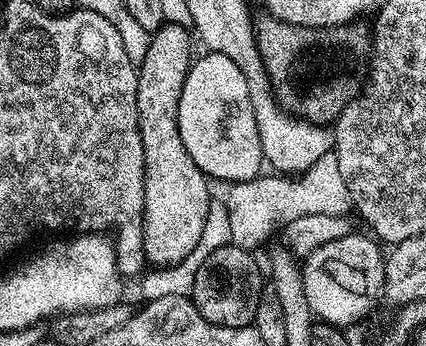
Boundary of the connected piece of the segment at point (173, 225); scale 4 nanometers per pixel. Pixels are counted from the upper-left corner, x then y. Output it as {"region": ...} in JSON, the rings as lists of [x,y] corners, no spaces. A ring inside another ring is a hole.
{"region":[[[165,23],[157,32],[151,33],[151,38],[150,50],[146,50],[146,58],[142,58],[136,77],[138,130],[142,134],[144,151],[144,252],[149,265],[167,266],[184,260],[190,250],[198,246],[198,238],[202,238],[202,226],[206,226],[206,214],[209,206],[214,203],[214,196],[208,193],[209,177],[197,166],[194,158],[190,158],[178,128],[178,104],[182,98],[182,86],[194,59],[193,37],[187,27]]]}

